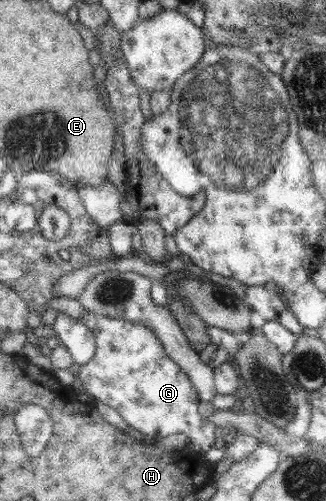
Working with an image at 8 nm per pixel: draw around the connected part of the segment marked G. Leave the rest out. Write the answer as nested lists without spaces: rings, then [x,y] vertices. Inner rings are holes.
[[[85,312],[82,319],[84,325],[93,333],[96,342],[96,351],[93,358],[79,367],[77,376],[82,382],[85,392],[92,401],[103,402],[119,412],[121,418],[135,430],[153,437],[169,436],[169,434],[185,434],[190,437],[191,444],[188,451],[203,456],[216,442],[219,429],[201,415],[197,409],[200,400],[197,391],[193,388],[189,377],[180,369],[180,366],[166,353],[159,339],[153,331],[138,322],[112,319]]]

